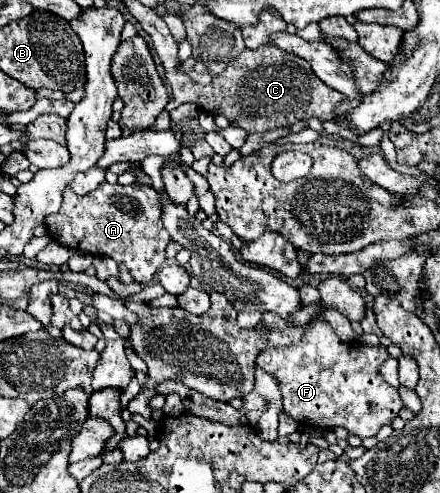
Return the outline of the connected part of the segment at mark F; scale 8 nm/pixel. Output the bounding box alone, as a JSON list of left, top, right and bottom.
[257,309,403,437]

